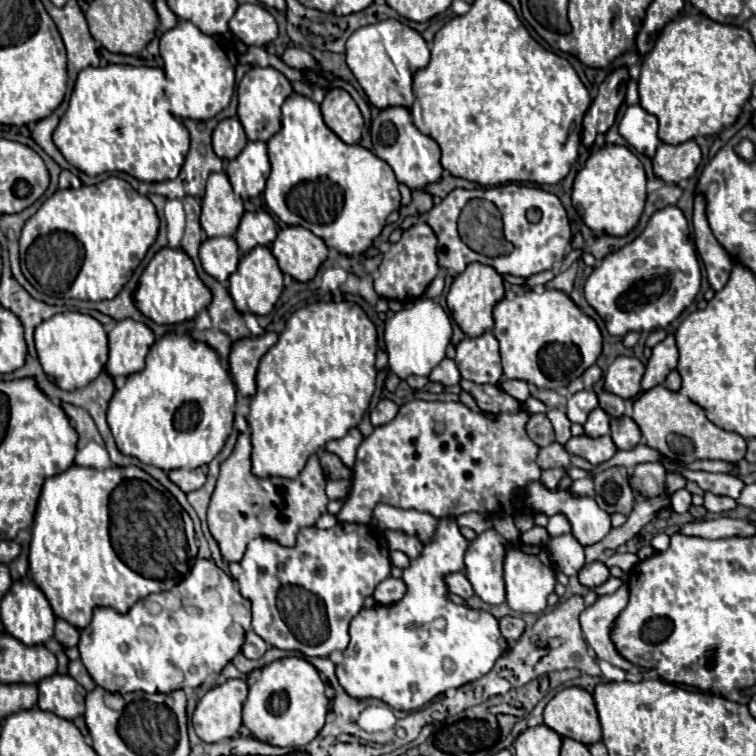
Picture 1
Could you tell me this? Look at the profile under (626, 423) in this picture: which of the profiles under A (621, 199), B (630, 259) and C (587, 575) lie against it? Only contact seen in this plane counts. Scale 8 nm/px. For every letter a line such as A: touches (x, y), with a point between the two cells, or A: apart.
A: apart
B: apart
C: apart

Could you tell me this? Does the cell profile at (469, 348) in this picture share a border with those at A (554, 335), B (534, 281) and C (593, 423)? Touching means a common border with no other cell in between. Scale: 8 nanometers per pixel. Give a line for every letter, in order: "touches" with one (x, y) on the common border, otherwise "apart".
A: touches (499, 352)
B: apart
C: apart

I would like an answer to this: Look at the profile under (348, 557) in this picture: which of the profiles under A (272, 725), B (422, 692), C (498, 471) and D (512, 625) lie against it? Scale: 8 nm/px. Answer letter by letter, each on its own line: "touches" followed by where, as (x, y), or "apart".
A: touches (299, 656)
B: touches (348, 627)
C: touches (354, 522)
D: apart

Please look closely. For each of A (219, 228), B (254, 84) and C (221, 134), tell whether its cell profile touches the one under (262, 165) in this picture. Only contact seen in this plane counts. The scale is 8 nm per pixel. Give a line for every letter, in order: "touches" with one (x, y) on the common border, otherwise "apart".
A: touches (231, 186)
B: touches (258, 140)
C: touches (239, 153)

